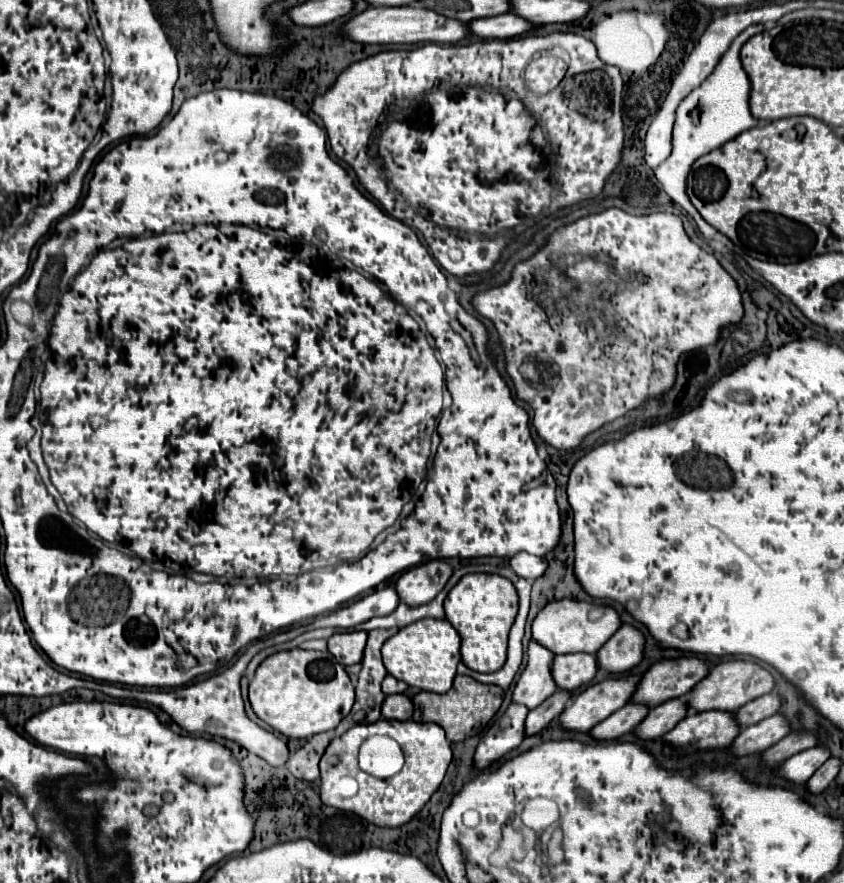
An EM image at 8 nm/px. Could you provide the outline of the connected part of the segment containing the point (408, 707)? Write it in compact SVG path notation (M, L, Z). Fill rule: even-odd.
M394 694L386 696L382 704L382 716L384 718L394 718L394 720L410 720L414 712L412 700L406 694Z

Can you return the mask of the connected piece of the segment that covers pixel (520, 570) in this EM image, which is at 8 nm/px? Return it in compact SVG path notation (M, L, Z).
M520 552L520 554L516 554L516 556L510 558L510 568L512 568L520 578L536 580L536 578L544 576L544 572L546 572L546 568L548 568L548 562L546 562L544 558L538 558L538 556Z

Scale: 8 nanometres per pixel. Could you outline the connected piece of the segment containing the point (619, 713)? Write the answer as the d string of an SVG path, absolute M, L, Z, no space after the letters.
M626 704L624 708L616 710L612 716L608 716L604 722L596 724L590 734L598 740L616 740L620 736L624 736L626 732L632 732L650 712L650 708L646 704Z

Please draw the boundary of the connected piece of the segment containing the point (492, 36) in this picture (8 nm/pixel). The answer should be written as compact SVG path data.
M502 14L494 18L482 18L468 22L472 34L480 40L508 40L532 32L536 26L528 20L522 20L518 14Z

